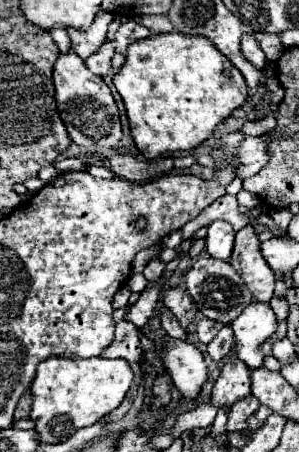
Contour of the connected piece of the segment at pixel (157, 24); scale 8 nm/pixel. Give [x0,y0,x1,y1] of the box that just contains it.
[138,16,172,34]

